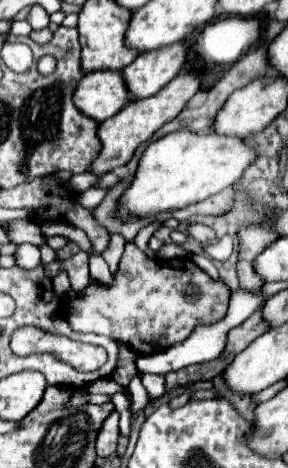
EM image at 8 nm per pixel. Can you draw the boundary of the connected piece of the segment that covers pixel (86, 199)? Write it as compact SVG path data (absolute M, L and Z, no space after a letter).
M88 188L86 192L82 192L78 196L78 200L86 208L96 208L104 200L104 196L106 196L106 190L104 188Z

